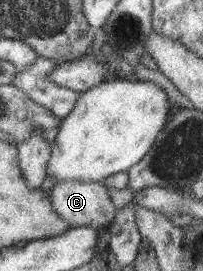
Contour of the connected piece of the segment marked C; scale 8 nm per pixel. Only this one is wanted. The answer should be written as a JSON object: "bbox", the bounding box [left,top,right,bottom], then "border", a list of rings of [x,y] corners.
{"bbox":[49,180,117,228],"border":[[[83,180],[55,183],[49,193],[54,213],[68,227],[108,228],[117,210],[102,184]]]}

